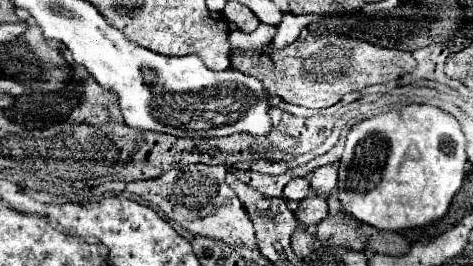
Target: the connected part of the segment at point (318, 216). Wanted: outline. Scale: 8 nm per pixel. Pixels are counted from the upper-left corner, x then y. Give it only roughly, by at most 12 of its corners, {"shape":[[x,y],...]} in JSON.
{"shape":[[308,195],[294,211],[296,219],[308,227],[328,215],[326,199]]}

